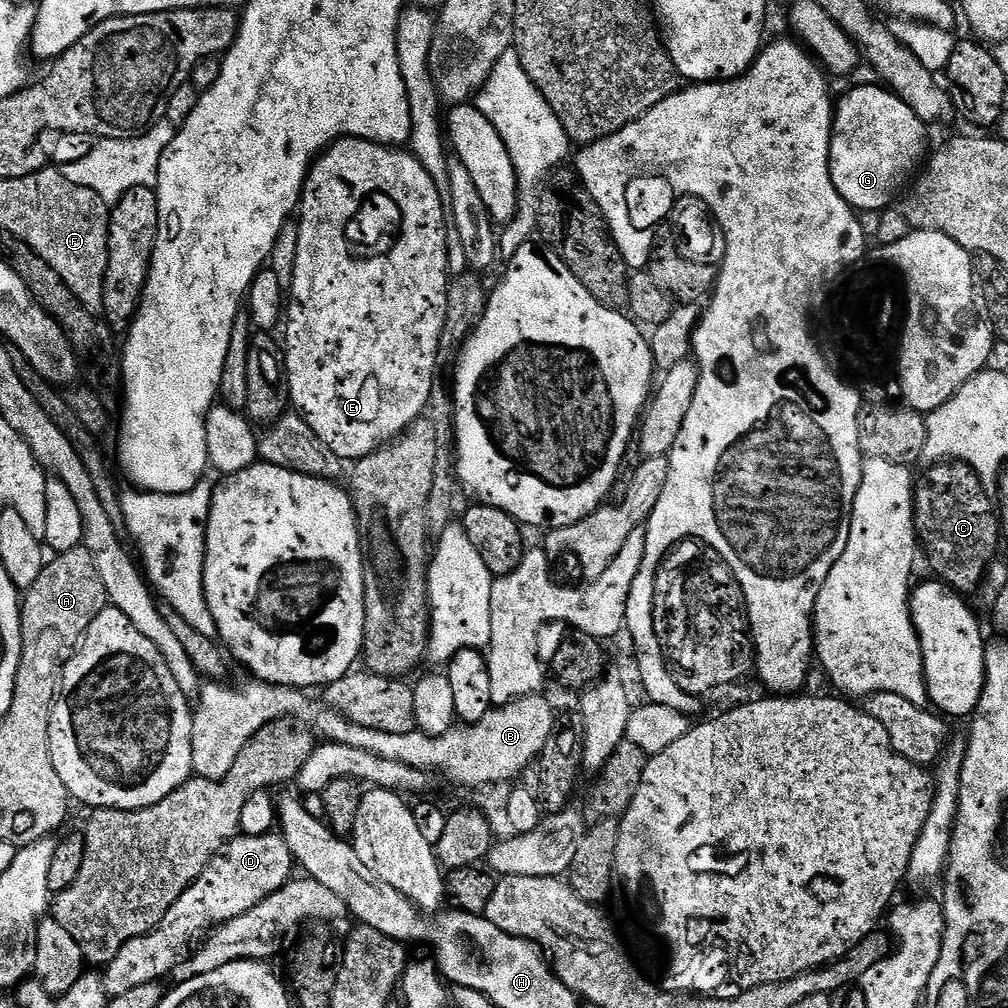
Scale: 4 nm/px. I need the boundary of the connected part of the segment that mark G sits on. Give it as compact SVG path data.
M879 83L876 84L860 84L857 88L850 89L841 100L839 97L838 109L834 114L832 179L836 181L836 188L844 195L845 200L861 213L883 213L884 207L903 190L904 183L908 179L911 181L921 171L930 152L929 129L925 121L921 120L901 96Z

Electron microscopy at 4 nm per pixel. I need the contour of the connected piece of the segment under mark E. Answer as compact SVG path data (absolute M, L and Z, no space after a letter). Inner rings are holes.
M346 136L343 140L334 141L331 148L322 152L313 163L305 181L304 195L298 209L300 237L296 247L296 269L290 281L292 287L290 296L291 299L292 296L296 299L296 304L289 303L286 308L288 340L286 339L284 367L288 373L291 403L301 408L297 409L307 418L311 427L345 462L361 460L363 456L374 454L385 444L400 437L425 415L424 407L432 400L432 387L436 384L436 363L440 360L440 339L443 338L444 332L446 336L450 305L450 276L448 280L450 212L446 207L445 193L443 196L440 188L438 181L427 172L426 166L411 151L400 146L375 144L372 140L363 140L357 136ZM395 208L400 213L391 216L388 212L394 211Z

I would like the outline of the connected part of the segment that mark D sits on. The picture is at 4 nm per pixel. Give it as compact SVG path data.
M281 833L237 836L179 896L159 928L126 942L120 953L107 961L108 970L102 974L105 991L115 998L160 982L167 972L173 973L188 958L197 943L197 934L209 933L284 888L293 877L293 868L296 868L296 859Z

